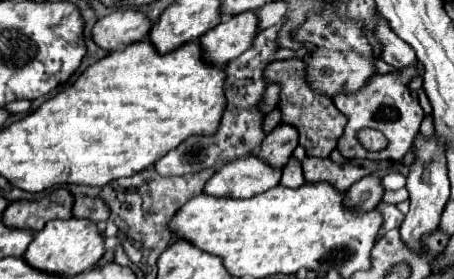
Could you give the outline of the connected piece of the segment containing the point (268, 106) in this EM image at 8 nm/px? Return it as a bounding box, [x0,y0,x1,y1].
[259,83,281,115]

